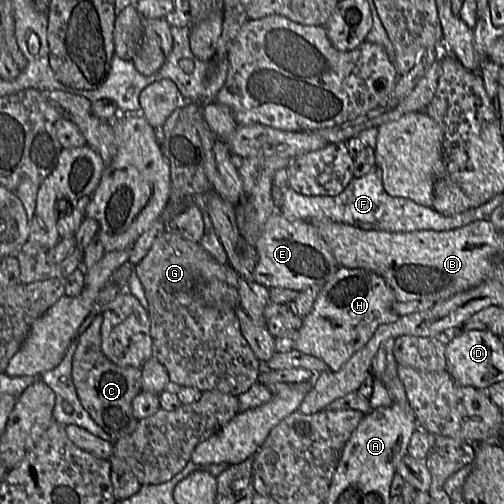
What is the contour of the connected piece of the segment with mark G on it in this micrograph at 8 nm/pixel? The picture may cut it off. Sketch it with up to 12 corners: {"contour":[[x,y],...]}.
{"contour":[[166,232],[134,266],[170,383],[238,396],[263,364],[238,280]]}

